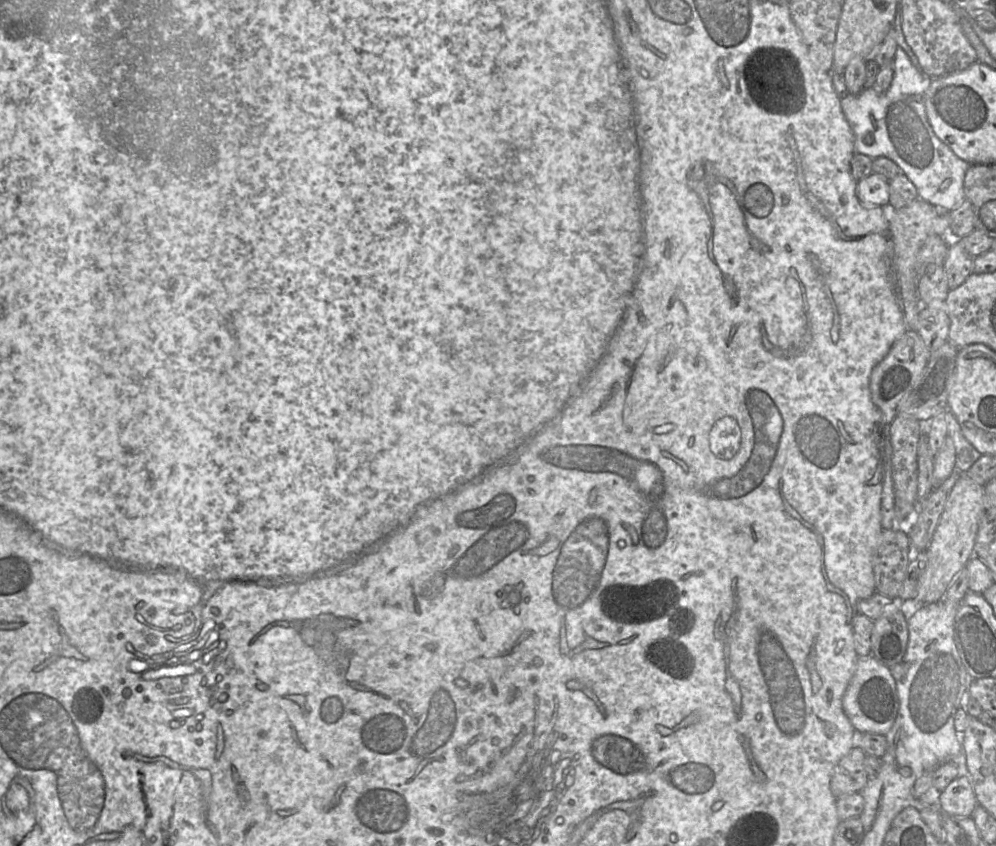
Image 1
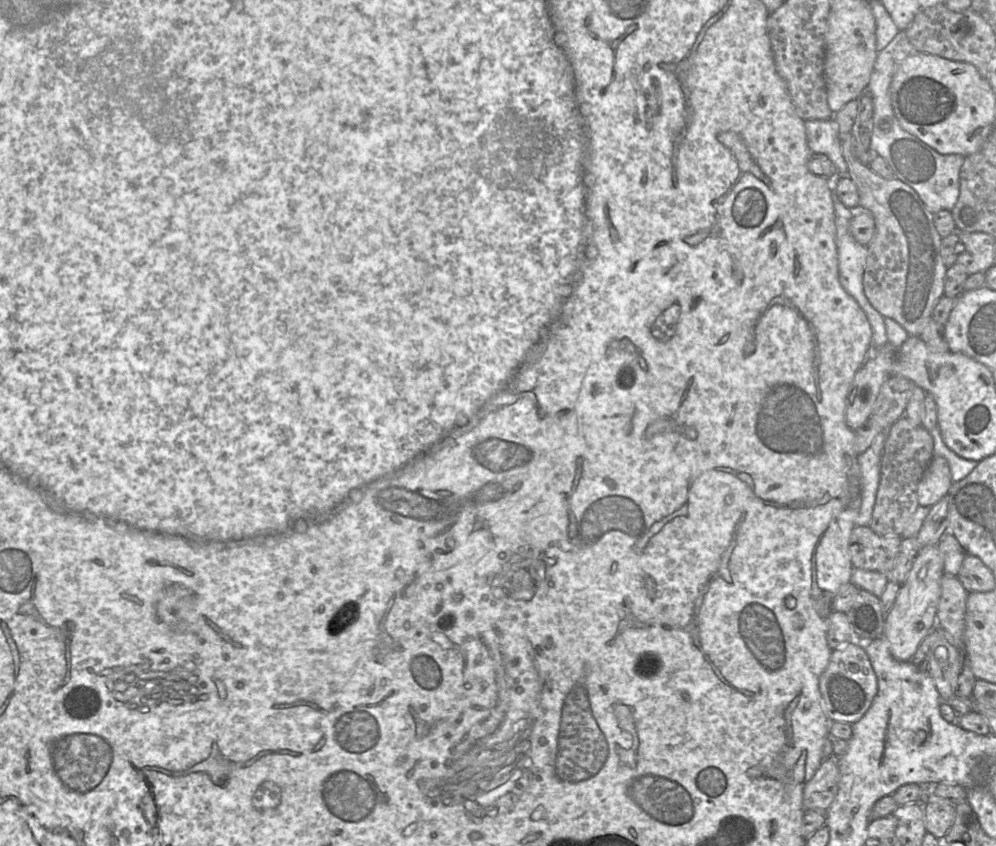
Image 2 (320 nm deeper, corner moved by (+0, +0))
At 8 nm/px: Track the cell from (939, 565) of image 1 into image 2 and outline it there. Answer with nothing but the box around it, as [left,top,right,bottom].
[883,545,944,661]

